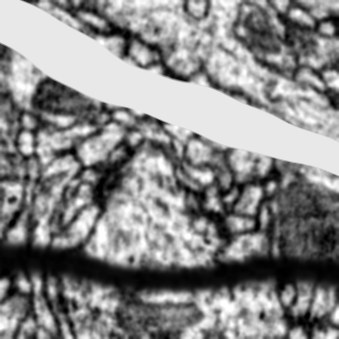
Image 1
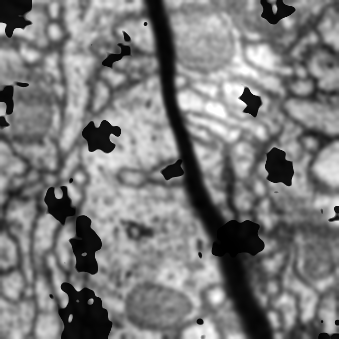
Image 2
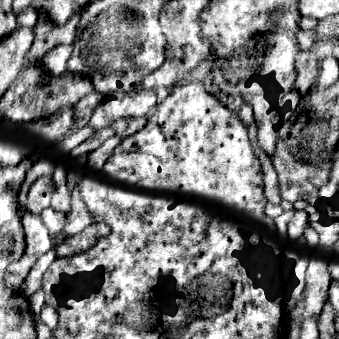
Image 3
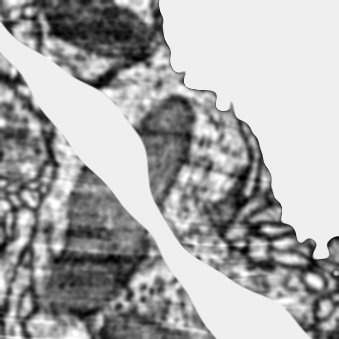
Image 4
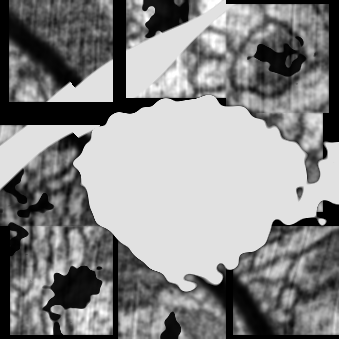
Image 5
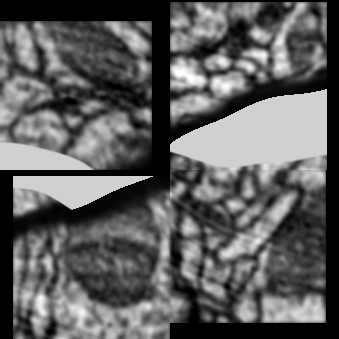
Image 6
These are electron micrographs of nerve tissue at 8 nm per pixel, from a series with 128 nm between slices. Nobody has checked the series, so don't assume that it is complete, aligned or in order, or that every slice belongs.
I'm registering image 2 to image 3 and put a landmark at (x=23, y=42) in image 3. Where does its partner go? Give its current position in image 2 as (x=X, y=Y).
(x=287, y=35)

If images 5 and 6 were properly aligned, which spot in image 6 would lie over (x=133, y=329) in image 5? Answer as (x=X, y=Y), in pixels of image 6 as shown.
(x=116, y=336)

